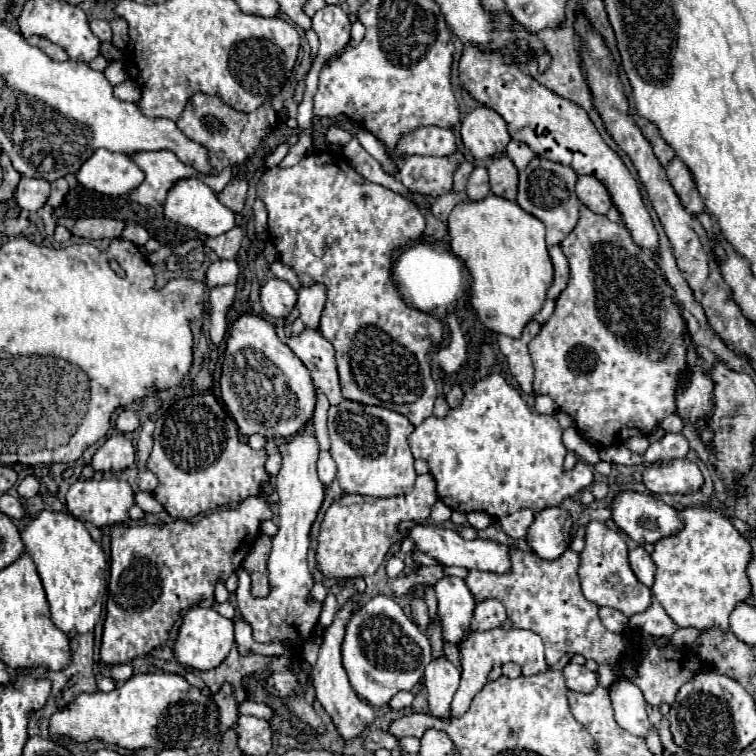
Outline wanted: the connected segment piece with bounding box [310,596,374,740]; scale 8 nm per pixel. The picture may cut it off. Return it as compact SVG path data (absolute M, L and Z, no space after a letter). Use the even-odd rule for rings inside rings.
M356 596L352 602L348 602L340 612L336 612L336 618L334 618L334 624L324 630L324 636L322 636L322 646L320 646L320 656L318 656L318 662L316 666L312 668L312 682L314 682L314 690L316 690L316 698L318 702L322 704L322 708L330 714L336 730L340 732L340 736L344 740L354 740L356 736L368 732L368 724L372 724L374 720L374 710L370 704L366 704L364 700L360 700L354 692L354 688L350 686L350 680L348 680L348 674L342 666L342 656L340 656L340 646L342 646L342 638L344 638L344 628L346 628L346 622L348 618L352 616L352 612L358 608L358 600L360 596Z

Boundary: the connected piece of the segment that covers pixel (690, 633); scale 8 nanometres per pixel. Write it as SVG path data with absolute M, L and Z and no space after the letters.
M680 628L670 636L670 644L672 646L682 646L682 648L692 648L694 640L698 638L698 630L696 628Z

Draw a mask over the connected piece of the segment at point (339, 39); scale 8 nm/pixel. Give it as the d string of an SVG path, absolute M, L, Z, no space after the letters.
M328 4L312 16L312 28L320 38L318 60L326 62L334 52L342 50L350 42L350 18L338 4Z

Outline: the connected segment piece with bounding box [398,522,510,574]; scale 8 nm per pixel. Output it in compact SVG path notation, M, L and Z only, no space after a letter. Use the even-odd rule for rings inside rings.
M402 522L398 526L400 534L408 536L414 542L416 550L422 550L424 554L436 558L440 564L446 566L462 566L468 570L484 570L484 572L496 572L504 574L510 570L510 558L508 558L508 546L494 542L494 540L464 540L456 530L448 530L444 526L428 524L428 522Z

